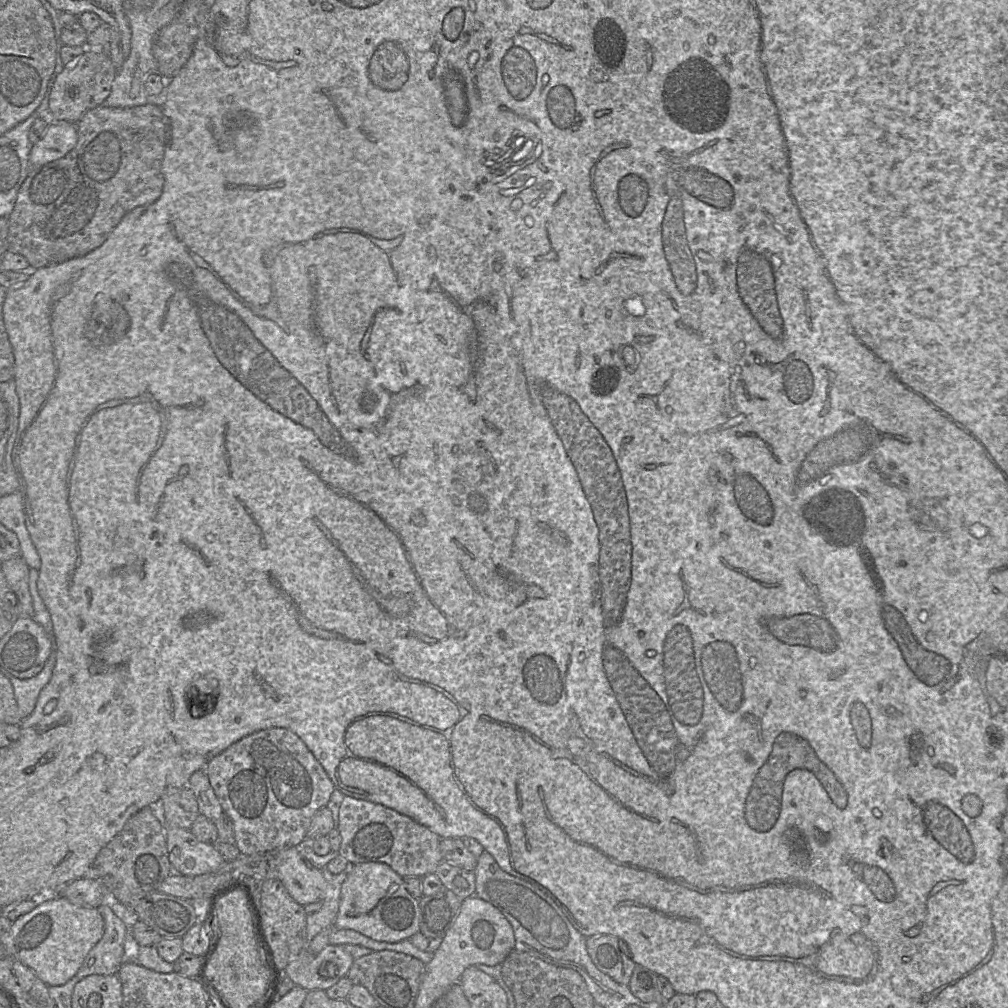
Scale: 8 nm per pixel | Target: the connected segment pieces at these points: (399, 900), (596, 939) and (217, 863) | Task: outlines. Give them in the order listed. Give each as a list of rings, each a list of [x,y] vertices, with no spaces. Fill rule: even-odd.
[[[366,862],[351,865],[347,878],[342,884],[340,903],[337,917],[333,926],[327,927],[318,933],[307,945],[307,949],[312,954],[318,954],[329,944],[330,934],[333,928],[355,930],[376,941],[396,943],[409,939],[419,932],[420,909],[419,899],[413,898],[407,891],[403,877],[397,874],[389,865],[381,862]]]
[[[593,935],[586,938],[587,952],[594,965],[614,981],[628,985],[636,963],[631,959],[631,953],[625,941],[614,935]]]
[[[166,826],[166,840],[175,873],[195,877],[215,872],[226,862],[215,846],[198,841],[188,829]]]

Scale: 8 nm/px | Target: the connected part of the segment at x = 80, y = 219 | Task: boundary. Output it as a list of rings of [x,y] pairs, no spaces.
[[[150,102],[129,108],[93,106],[76,125],[78,140],[74,149],[63,158],[30,168],[8,217],[8,236],[4,241],[7,251],[22,255],[34,269],[87,255],[107,240],[128,212],[154,203],[163,191],[161,165],[167,123],[161,107]]]

